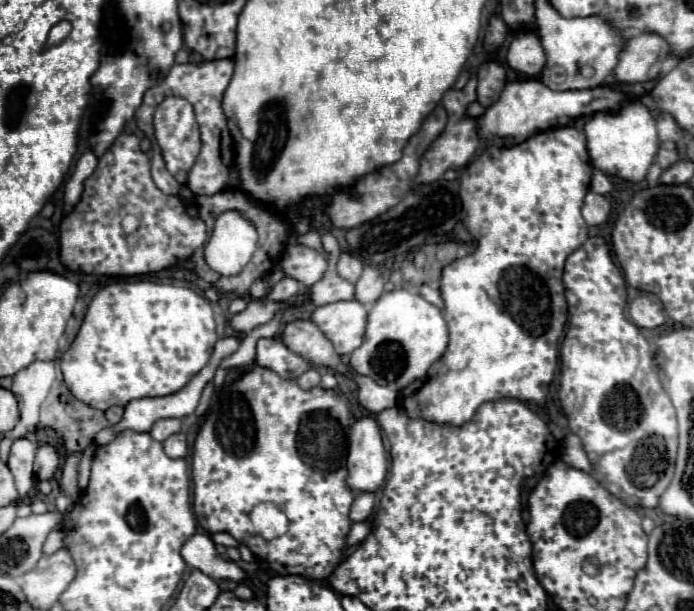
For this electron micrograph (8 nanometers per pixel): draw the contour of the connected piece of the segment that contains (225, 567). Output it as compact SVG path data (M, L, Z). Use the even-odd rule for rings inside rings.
M194 534L182 546L182 558L188 566L204 572L214 580L242 582L248 577L248 574L241 567L236 566L232 560L220 560L212 538L204 534Z

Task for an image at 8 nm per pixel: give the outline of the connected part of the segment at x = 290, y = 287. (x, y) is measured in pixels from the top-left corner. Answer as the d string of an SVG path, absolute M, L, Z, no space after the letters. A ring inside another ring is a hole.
M286 276L286 278L282 278L278 284L272 286L268 298L270 298L270 300L288 300L288 298L292 298L298 290L300 290L300 282L294 280L294 278L290 278L290 276Z

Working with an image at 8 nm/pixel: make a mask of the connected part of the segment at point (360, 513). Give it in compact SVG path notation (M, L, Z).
M358 492L356 494L356 500L352 504L350 518L354 522L360 522L360 520L370 518L372 512L374 512L374 502L376 502L376 494L374 492Z

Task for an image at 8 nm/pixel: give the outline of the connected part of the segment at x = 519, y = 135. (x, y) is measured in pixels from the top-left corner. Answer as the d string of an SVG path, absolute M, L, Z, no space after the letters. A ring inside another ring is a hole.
M514 80L508 82L500 100L492 104L480 122L480 138L484 142L494 142L496 146L514 146L524 142L530 134L550 130L556 126L566 126L570 120L582 114L594 114L598 110L614 110L626 102L626 94L618 94L612 88L590 88L590 90L568 90L556 92L544 86L540 80Z

